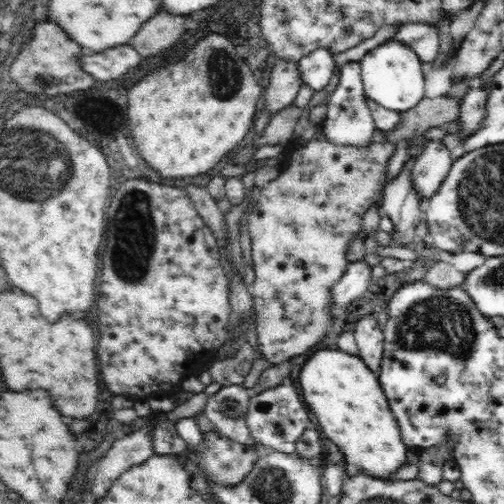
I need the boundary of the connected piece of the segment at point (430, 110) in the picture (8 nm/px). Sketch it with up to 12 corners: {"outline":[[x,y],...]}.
{"outline":[[424,97],[388,131],[400,142],[459,119],[462,98]]}

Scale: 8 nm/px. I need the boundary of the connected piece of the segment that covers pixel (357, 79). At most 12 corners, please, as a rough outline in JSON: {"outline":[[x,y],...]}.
{"outline":[[358,61],[339,84],[317,126],[338,145],[369,146],[376,128]]}

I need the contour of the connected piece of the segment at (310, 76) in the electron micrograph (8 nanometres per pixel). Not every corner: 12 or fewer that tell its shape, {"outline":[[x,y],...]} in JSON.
{"outline":[[326,50],[304,55],[299,71],[316,91],[328,86],[335,63]]}

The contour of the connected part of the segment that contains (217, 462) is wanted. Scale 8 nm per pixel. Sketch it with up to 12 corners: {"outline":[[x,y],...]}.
{"outline":[[206,433],[189,458],[220,486],[236,487],[258,461],[258,446]]}

